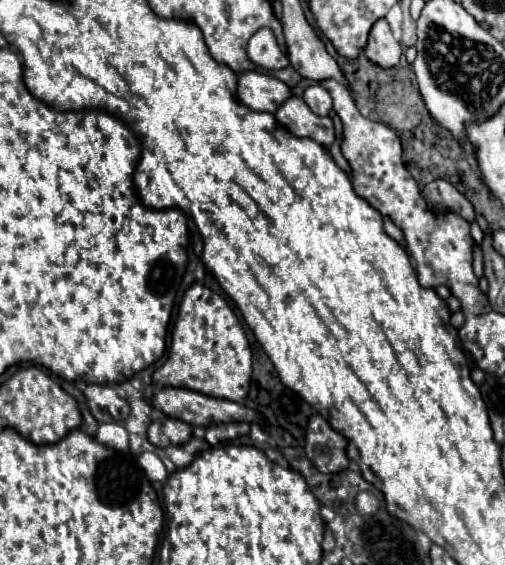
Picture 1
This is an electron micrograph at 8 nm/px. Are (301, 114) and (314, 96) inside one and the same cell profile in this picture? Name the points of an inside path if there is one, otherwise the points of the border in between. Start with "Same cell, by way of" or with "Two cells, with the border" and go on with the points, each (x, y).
Two cells, with the border (301, 97), (304, 99), (304, 102), (308, 104), (310, 110), (312, 110), (314, 114), (323, 117), (329, 116)

